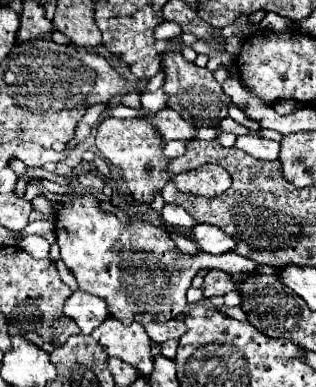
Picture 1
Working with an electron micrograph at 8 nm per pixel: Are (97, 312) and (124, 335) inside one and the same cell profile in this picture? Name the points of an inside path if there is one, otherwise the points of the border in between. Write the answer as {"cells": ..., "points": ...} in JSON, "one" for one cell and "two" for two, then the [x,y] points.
{"cells":"two","points":[[91,334],[91,332],[93,332],[93,330],[96,327],[99,327],[110,315]]}

